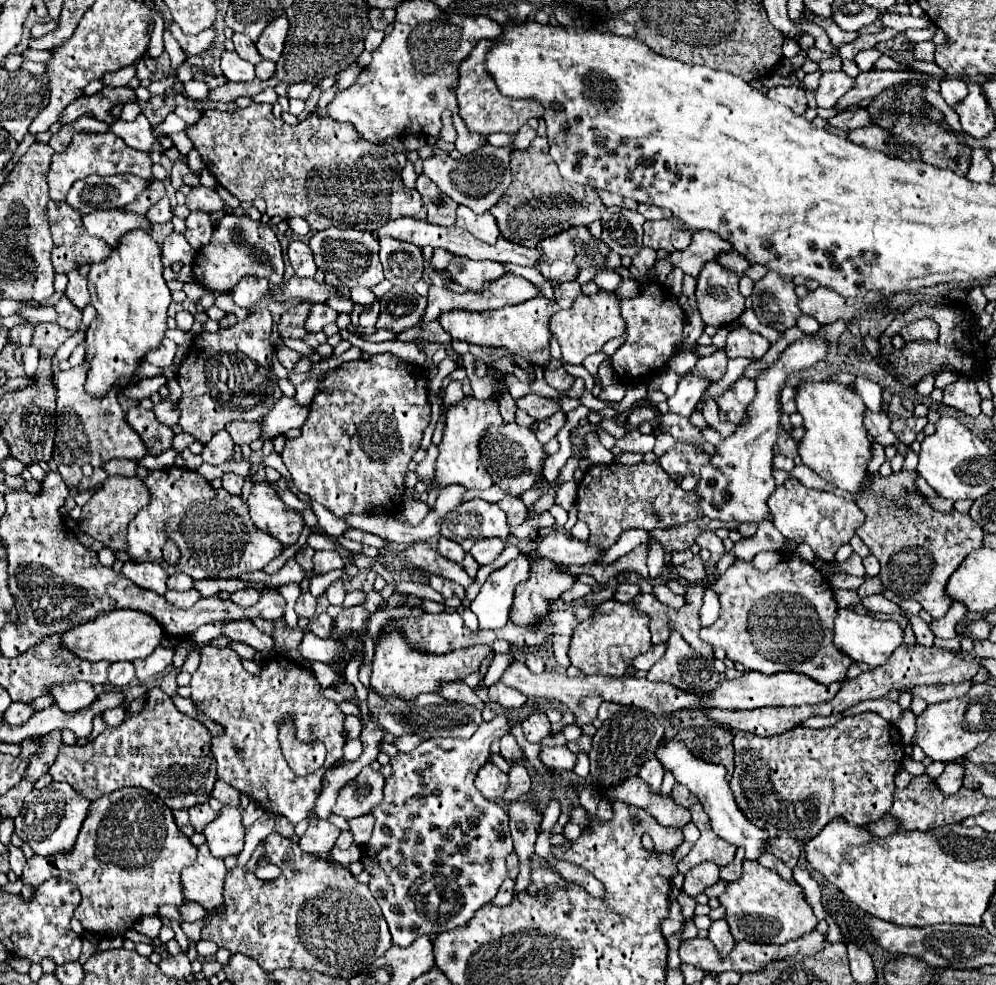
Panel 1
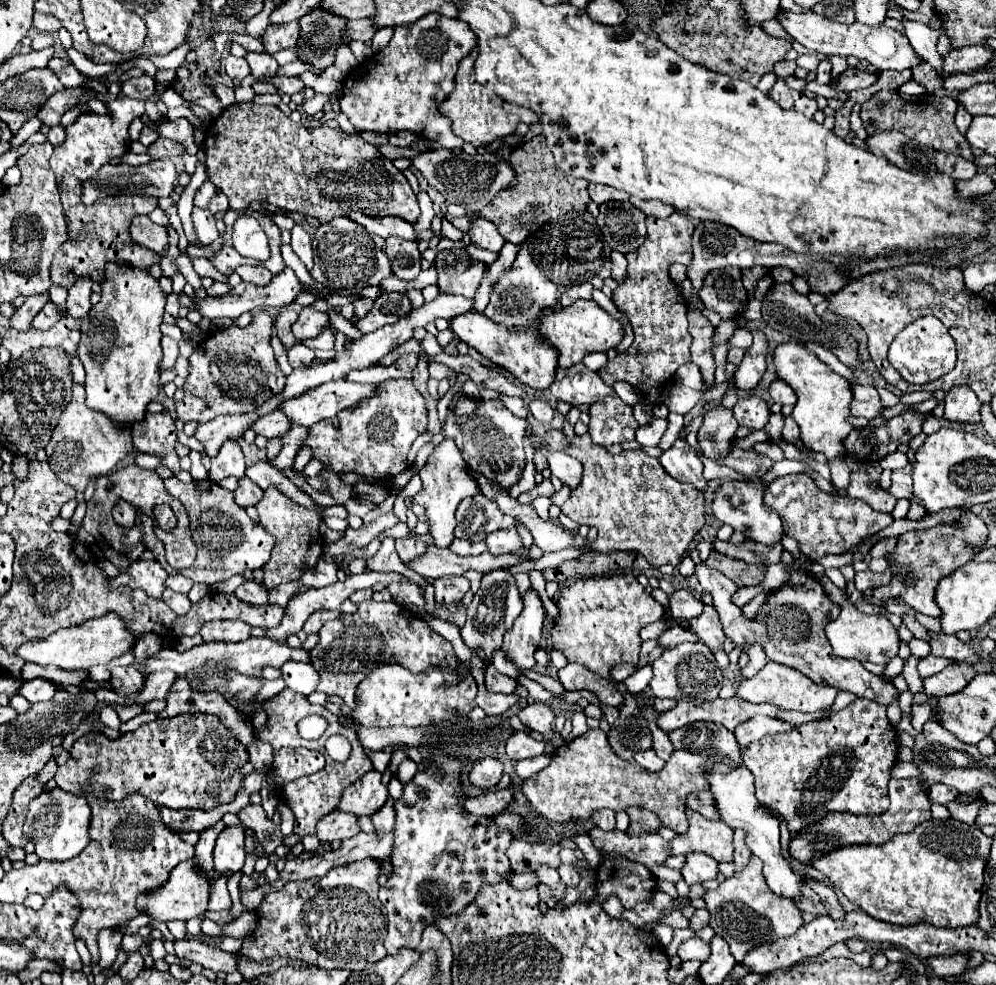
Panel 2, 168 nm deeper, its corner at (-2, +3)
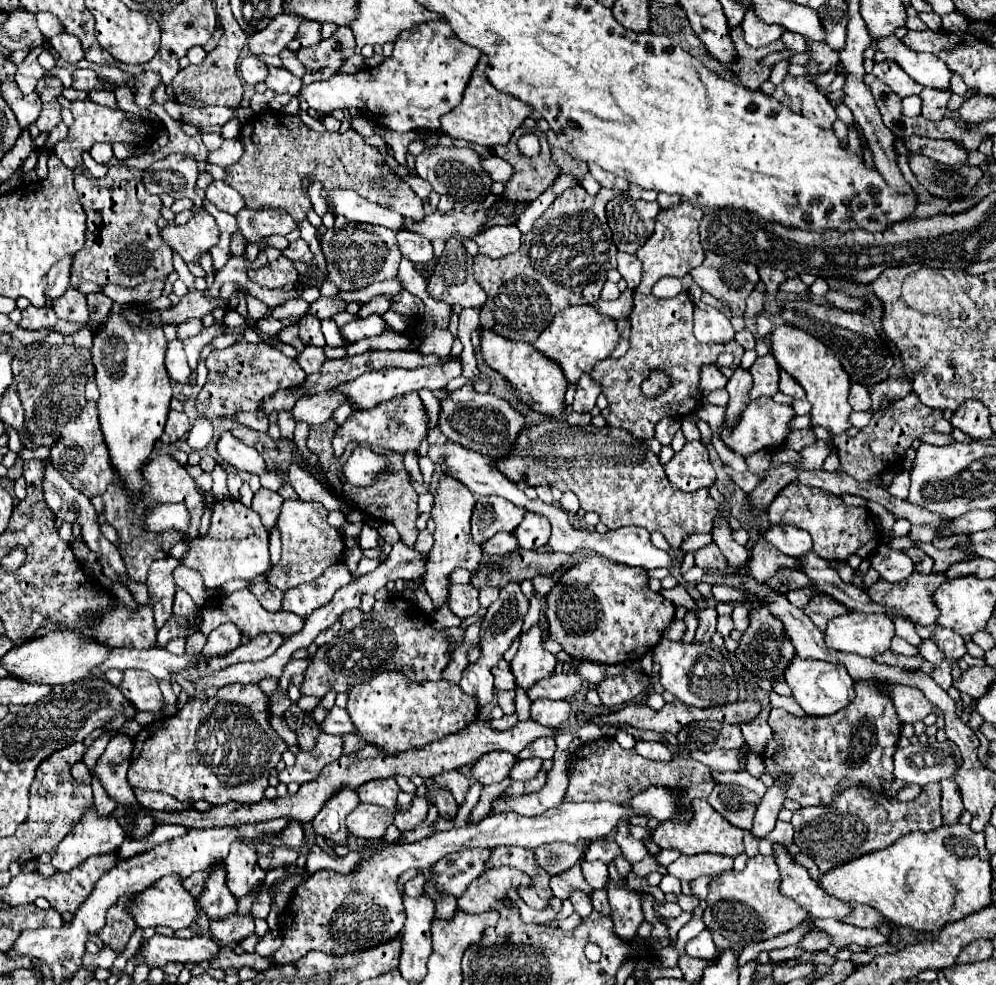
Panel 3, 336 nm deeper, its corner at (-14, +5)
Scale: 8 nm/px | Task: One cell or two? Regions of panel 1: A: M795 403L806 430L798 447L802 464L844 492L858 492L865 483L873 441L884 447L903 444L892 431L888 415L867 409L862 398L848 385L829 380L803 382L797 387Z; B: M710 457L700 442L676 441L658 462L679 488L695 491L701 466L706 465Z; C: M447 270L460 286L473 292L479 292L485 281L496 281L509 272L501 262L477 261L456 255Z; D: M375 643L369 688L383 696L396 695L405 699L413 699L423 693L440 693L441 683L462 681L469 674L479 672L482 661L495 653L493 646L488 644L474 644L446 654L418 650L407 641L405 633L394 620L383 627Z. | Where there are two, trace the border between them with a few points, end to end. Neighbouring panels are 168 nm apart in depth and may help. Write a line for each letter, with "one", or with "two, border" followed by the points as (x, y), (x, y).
A: two, border (866, 408), (863, 423), (873, 440)
B: one
C: one
D: one

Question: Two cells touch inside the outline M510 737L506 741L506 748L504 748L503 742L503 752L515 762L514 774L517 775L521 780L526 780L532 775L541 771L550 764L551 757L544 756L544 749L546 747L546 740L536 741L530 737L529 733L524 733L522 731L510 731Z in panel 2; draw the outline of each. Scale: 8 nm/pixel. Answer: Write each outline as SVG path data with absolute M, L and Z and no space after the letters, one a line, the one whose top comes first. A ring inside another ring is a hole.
M510 731L509 734L506 748L504 748L503 742L503 752L514 762L544 754L547 739L536 741L536 739L530 737L529 733L522 731Z
M544 754L516 761L514 765L514 774L517 775L521 780L526 780L532 775L541 771L550 764L551 757L544 756Z

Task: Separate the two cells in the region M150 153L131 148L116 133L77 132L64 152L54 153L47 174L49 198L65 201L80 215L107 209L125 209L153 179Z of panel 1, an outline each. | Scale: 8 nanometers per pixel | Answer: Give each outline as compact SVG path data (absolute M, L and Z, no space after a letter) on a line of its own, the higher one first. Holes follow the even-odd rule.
M77 132L72 137L68 148L64 152L54 153L51 158L47 174L49 198L55 202L65 201L68 191L78 180L92 175L133 175L138 179L151 181L153 162L150 159L150 153L131 148L114 132L97 132L96 134Z
M133 175L97 176L78 180L65 202L80 215L107 209L125 209L149 185Z

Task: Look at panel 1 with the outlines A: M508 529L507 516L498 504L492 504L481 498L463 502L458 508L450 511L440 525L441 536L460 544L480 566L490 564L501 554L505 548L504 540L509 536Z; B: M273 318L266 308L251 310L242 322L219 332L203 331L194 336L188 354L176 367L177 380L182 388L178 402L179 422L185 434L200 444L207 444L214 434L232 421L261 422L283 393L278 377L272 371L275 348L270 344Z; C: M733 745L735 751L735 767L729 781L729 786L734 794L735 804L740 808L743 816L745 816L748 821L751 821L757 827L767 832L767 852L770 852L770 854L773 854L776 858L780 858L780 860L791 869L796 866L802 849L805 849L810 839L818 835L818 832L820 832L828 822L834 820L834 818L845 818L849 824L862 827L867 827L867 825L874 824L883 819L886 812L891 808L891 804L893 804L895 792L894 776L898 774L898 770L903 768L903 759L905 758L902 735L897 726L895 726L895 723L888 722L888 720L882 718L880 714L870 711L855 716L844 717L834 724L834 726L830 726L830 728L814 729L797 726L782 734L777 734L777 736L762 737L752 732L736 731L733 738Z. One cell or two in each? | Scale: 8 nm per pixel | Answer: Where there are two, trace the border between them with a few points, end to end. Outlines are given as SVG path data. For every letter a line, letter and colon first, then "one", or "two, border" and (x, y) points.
A: two, border (503, 541), (494, 536), (482, 538), (468, 550), (469, 552)
B: one
C: one

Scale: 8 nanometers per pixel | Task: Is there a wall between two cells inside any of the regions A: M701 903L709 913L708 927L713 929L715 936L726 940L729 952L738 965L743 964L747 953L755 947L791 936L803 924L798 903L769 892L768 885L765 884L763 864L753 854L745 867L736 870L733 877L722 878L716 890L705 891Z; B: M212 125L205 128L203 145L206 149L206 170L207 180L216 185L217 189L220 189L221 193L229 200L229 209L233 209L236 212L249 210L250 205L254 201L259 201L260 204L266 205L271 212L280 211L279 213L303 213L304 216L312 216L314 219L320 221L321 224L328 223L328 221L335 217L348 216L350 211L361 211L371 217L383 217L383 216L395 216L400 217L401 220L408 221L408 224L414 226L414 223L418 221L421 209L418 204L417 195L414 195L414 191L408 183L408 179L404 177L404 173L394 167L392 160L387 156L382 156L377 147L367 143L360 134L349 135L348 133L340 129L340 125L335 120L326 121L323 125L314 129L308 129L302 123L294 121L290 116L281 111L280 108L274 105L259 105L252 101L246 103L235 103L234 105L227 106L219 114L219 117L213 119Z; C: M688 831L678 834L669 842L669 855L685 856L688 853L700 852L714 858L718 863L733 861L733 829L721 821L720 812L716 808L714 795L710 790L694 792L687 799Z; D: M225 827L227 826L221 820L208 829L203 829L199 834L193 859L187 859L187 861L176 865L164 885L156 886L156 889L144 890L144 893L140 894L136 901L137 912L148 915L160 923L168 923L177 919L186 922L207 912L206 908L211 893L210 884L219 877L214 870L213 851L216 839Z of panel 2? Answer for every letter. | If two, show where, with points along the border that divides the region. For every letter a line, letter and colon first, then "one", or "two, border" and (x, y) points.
A: one
B: one
C: two, border (687, 808), (692, 808), (707, 818), (720, 820)
D: two, border (193, 859), (196, 868), (210, 883)

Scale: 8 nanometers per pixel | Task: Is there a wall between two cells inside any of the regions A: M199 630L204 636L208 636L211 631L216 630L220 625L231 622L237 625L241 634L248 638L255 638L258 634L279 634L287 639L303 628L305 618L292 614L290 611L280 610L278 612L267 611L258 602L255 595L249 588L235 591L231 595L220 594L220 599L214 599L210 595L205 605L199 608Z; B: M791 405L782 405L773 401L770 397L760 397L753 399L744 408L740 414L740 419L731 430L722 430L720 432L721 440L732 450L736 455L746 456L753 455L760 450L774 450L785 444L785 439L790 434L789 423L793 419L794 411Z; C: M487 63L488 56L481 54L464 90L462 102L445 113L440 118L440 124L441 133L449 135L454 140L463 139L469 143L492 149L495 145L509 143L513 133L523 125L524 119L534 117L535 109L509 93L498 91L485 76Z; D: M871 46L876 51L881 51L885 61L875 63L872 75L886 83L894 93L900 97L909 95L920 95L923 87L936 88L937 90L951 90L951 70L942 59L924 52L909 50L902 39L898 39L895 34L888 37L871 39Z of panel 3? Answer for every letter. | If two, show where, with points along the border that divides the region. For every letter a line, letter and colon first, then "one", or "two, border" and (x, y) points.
A: one
B: one
C: one
D: two, border (886, 58), (893, 60), (923, 86)

